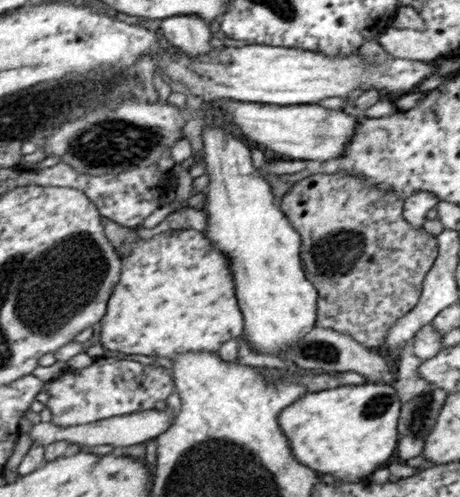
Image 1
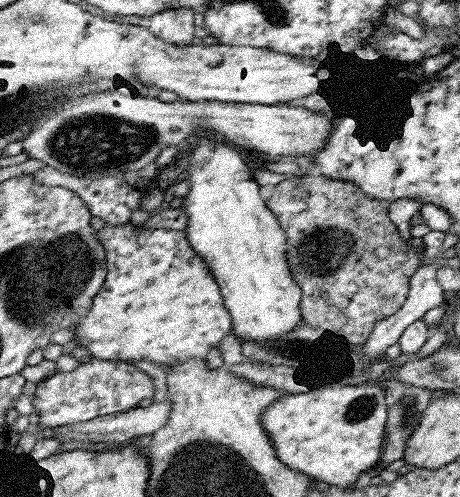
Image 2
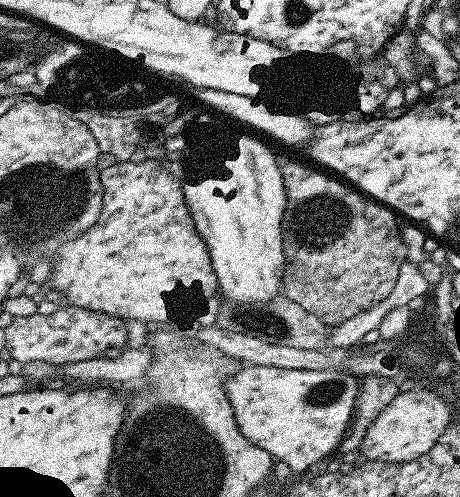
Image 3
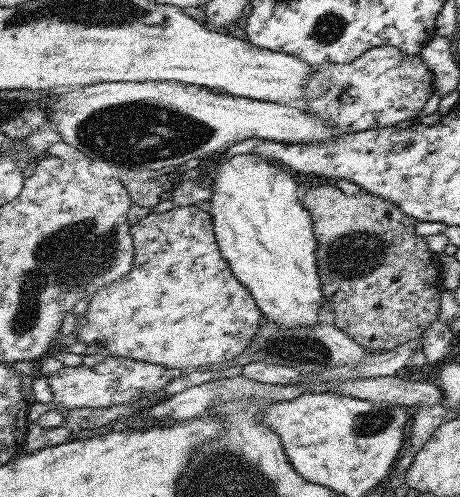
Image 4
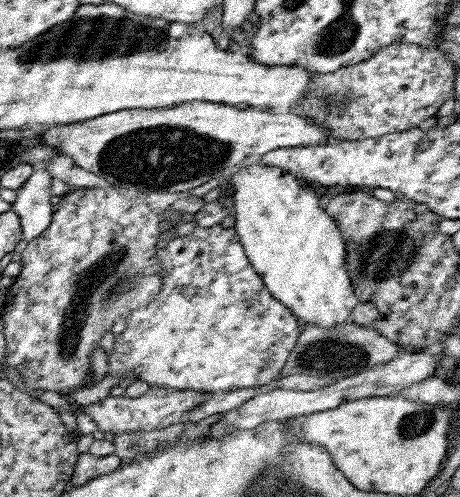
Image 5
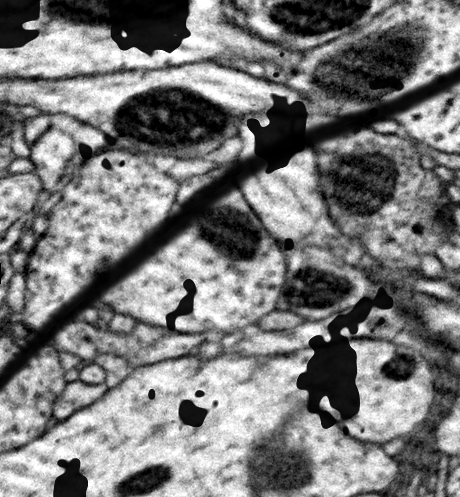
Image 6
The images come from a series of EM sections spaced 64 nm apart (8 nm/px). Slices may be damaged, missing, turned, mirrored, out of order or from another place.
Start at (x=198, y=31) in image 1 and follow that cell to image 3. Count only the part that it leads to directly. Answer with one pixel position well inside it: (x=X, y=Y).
(x=191, y=0)

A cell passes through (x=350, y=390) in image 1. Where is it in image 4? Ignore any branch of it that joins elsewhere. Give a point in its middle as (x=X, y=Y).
(x=352, y=445)

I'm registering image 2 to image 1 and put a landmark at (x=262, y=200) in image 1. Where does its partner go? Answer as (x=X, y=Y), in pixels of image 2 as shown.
(x=252, y=199)

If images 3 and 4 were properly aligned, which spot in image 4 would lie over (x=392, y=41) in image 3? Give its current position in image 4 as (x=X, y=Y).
(x=429, y=46)

